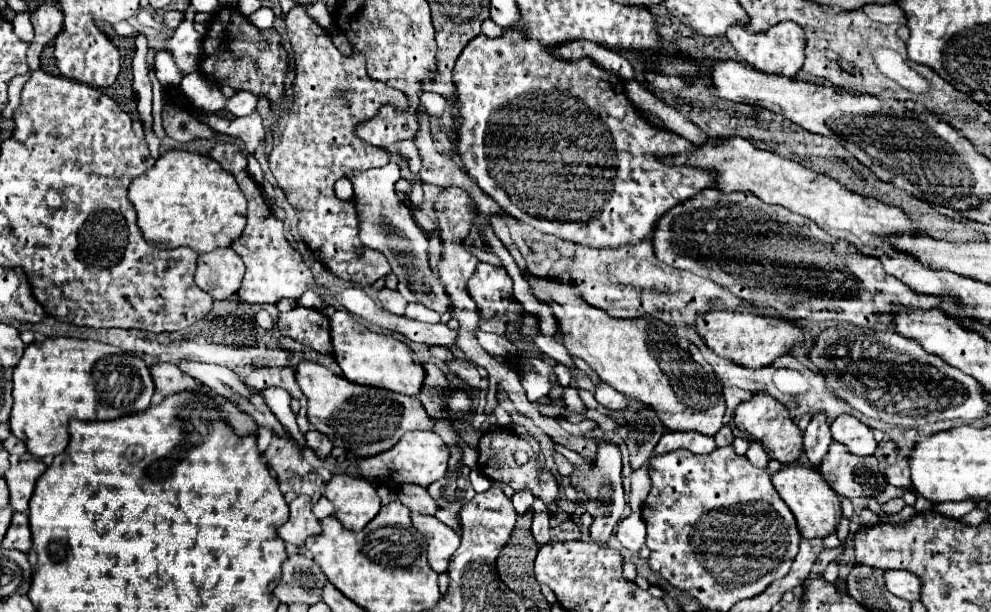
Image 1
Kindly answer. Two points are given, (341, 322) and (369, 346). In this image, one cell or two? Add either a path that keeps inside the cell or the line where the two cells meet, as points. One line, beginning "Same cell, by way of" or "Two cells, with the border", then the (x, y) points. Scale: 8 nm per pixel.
Same cell, by way of (356, 341)

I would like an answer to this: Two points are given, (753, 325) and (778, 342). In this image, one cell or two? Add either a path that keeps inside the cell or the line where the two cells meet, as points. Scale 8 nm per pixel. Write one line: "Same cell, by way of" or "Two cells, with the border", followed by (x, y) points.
Same cell, by way of (778, 336)

